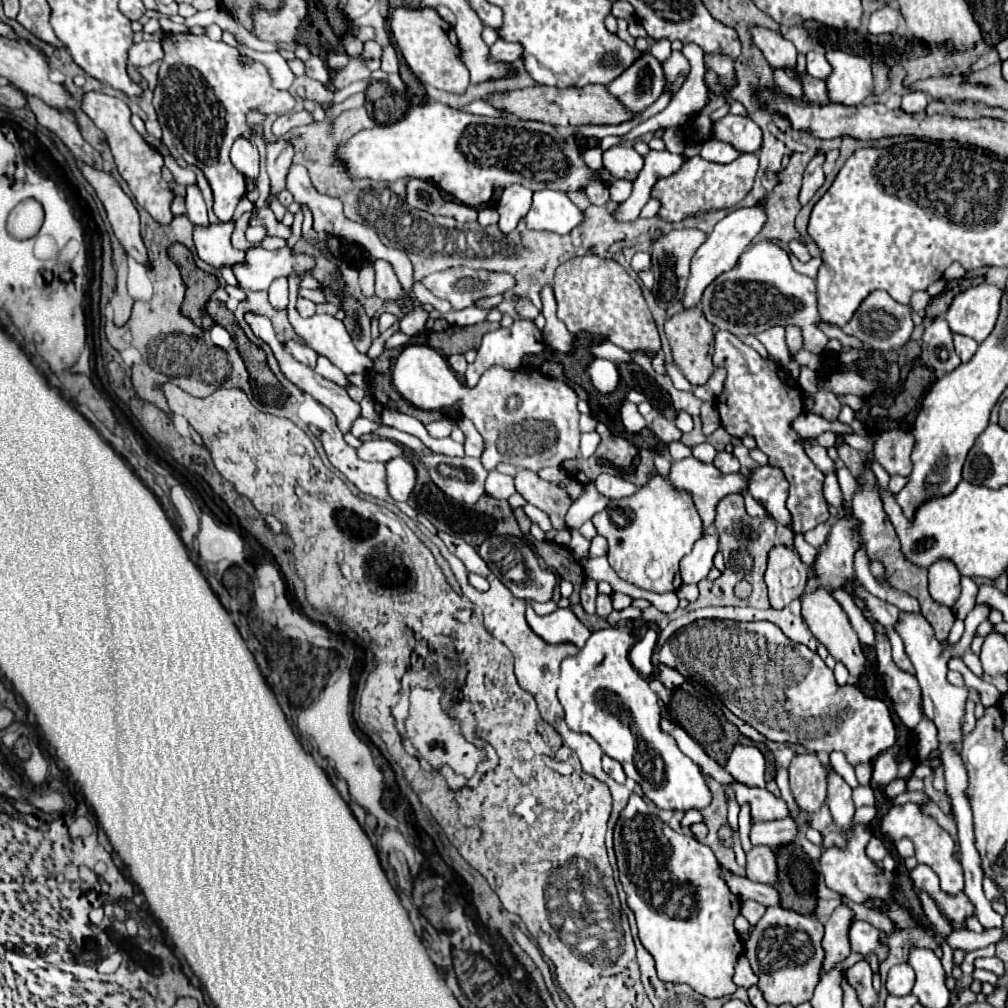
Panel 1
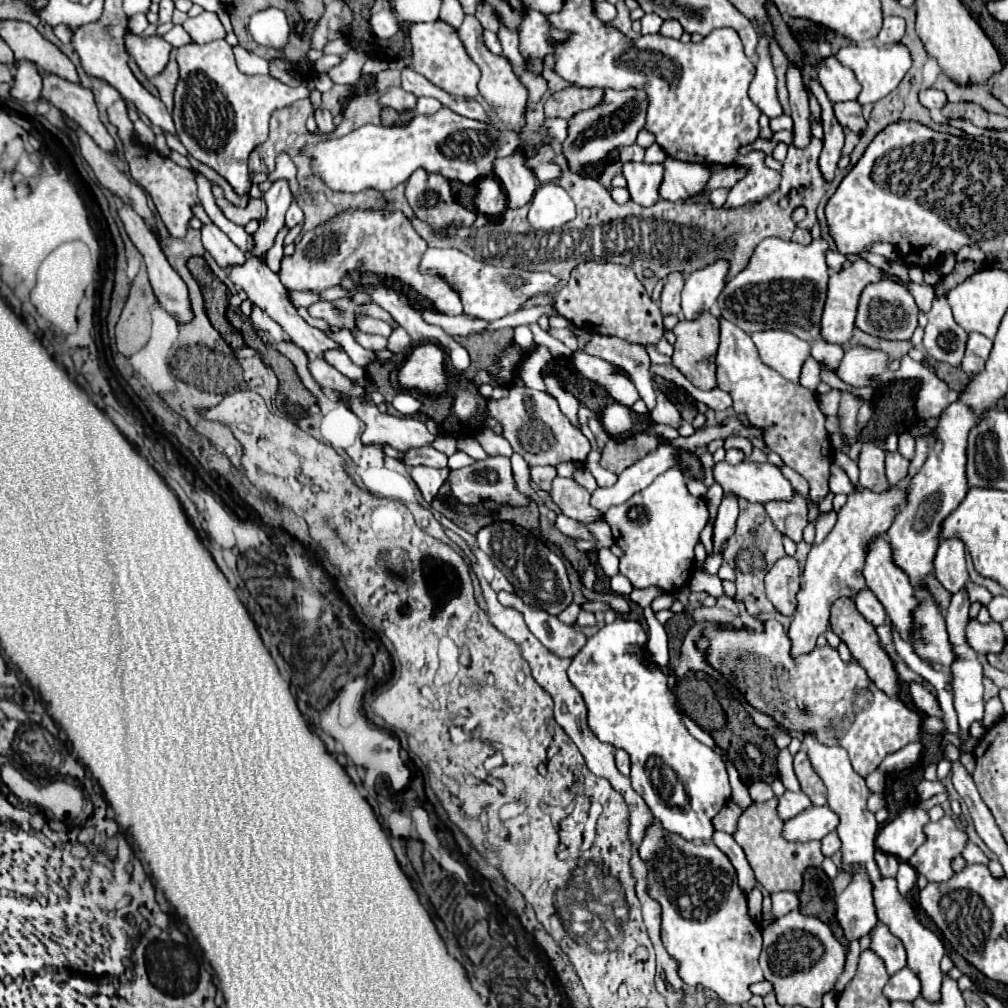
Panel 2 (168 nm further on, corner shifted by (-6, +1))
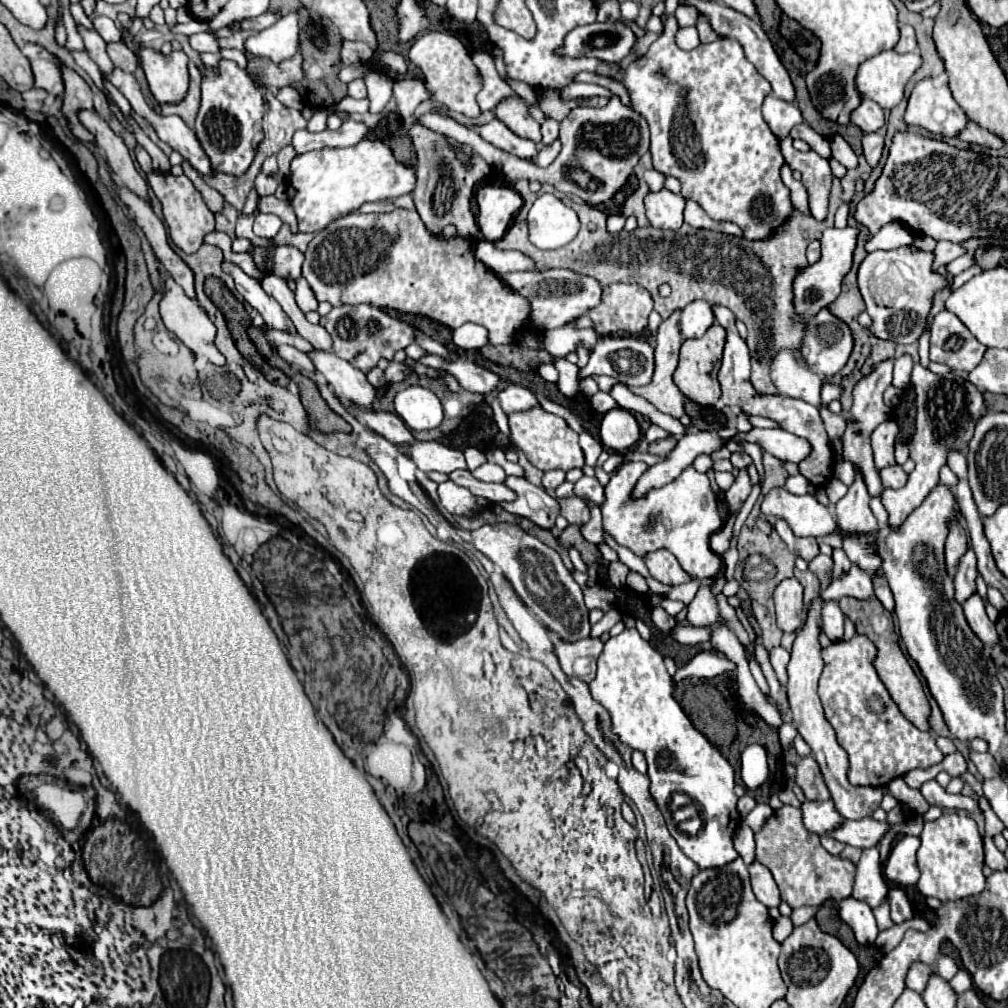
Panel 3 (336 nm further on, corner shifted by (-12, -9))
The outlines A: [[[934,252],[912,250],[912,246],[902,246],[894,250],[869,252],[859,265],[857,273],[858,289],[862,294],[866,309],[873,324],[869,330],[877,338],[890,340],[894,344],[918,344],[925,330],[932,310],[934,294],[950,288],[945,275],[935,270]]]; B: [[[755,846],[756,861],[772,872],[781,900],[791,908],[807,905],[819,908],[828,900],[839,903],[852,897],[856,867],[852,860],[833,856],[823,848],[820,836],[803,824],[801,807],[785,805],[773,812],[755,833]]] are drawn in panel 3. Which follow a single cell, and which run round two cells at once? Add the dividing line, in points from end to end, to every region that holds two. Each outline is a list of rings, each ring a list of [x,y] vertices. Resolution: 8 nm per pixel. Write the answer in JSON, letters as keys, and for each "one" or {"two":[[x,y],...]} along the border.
{"A":"one","B":"one"}

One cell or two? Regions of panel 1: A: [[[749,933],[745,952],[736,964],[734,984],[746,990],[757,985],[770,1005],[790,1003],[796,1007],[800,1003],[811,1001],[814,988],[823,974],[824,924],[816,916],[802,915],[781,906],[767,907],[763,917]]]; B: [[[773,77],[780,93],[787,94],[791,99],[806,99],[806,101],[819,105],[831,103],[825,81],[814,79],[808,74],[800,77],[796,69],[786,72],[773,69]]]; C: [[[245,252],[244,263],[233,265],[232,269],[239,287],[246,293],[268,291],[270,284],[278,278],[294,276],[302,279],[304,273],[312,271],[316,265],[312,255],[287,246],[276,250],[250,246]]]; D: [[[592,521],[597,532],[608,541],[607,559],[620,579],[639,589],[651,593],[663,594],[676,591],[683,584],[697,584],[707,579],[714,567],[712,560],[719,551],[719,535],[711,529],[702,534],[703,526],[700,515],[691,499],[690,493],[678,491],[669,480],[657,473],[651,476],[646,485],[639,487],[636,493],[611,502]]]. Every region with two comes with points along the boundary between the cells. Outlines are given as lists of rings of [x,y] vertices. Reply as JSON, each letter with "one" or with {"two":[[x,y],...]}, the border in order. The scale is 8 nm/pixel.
{"A":{"two":[[744,953],[749,962],[749,967],[758,977],[757,984]]},"B":{"two":[[784,72],[798,80],[805,98]]},"C":"one","D":{"two":[[703,534],[678,563],[678,574],[683,582]]}}

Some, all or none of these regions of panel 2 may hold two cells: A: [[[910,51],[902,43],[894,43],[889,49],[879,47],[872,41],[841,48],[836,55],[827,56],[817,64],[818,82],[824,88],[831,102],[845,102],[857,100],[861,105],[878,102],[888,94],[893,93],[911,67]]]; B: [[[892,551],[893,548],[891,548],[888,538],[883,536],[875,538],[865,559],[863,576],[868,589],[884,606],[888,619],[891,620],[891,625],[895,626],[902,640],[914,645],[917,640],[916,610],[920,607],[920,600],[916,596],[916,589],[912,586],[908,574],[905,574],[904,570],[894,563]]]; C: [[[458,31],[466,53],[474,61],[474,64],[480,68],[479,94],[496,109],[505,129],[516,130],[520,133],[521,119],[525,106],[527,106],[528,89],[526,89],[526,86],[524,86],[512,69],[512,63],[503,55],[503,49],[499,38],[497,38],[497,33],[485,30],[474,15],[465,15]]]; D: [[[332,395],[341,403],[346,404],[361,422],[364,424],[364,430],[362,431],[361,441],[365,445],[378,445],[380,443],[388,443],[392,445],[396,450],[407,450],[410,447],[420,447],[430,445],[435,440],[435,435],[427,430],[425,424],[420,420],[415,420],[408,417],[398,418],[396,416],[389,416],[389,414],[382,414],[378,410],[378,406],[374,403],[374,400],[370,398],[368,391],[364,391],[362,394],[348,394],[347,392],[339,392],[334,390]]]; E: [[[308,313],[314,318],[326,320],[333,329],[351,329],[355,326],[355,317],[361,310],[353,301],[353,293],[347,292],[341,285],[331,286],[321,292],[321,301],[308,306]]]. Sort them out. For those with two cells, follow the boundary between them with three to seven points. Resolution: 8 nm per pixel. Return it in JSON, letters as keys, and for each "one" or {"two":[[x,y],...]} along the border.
{"A":{"two":[[835,55],[853,73],[860,86],[856,96],[857,99]]},"B":"one","C":{"two":[[485,30],[482,33],[485,45],[494,53],[502,55]]},"D":"one","E":{"two":[[321,299],[326,298],[330,300],[347,295],[352,299]]}}

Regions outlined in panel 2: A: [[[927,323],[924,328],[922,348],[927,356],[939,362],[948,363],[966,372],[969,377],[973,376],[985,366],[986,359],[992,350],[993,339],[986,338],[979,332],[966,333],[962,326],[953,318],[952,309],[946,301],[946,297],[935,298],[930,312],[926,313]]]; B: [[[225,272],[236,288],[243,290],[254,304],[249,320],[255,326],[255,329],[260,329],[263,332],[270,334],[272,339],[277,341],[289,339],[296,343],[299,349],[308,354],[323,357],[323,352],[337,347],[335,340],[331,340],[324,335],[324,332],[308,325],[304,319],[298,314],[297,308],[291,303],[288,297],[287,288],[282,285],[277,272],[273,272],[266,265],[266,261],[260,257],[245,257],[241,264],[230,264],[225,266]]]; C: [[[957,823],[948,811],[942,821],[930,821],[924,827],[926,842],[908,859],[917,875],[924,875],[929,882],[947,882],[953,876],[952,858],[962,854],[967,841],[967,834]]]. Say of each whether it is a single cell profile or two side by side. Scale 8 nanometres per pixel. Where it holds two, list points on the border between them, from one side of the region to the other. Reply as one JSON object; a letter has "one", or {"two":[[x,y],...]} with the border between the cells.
{"A":{"two":[[968,333],[963,358],[959,367]]},"B":{"two":[[254,305],[258,305],[271,317],[282,328],[287,338]]},"C":"one"}

